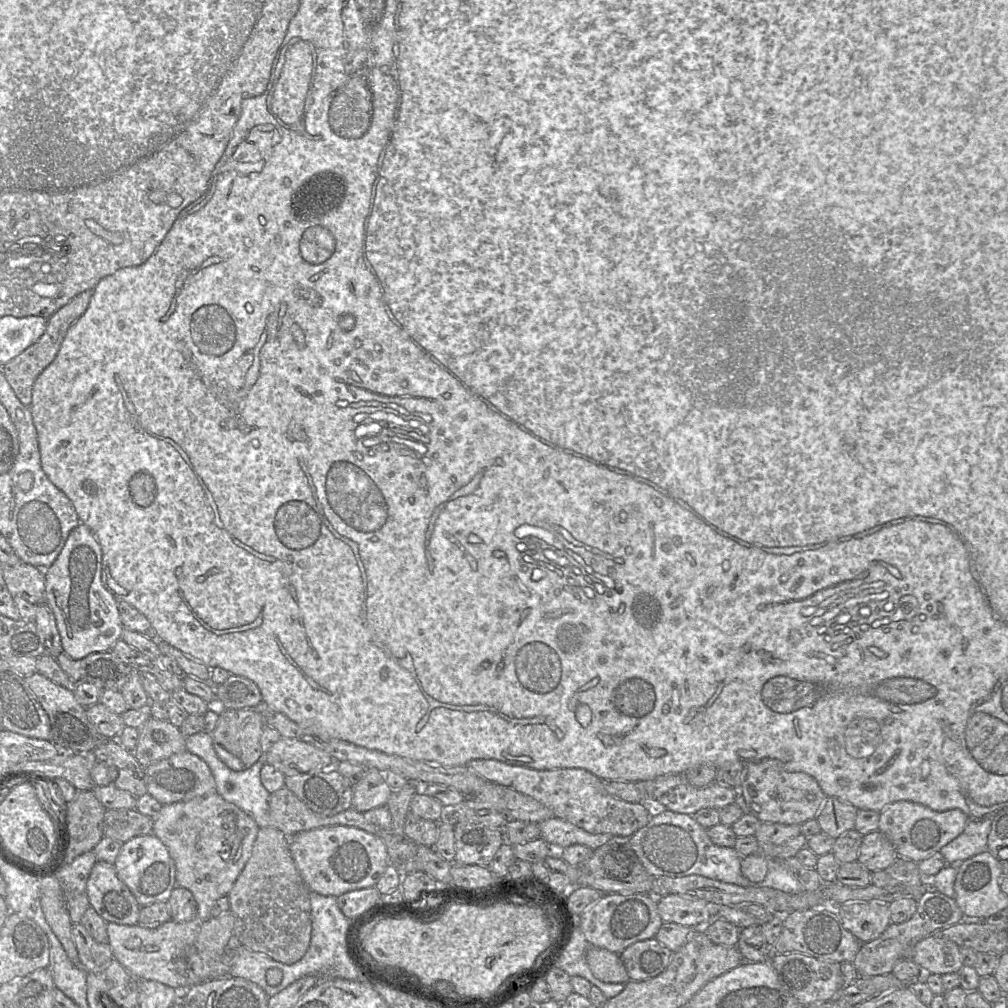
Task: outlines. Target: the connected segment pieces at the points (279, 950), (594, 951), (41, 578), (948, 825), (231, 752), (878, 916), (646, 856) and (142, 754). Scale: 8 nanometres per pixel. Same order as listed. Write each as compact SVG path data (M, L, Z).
M260 828L252 855L228 895L235 919L234 943L287 965L304 956L312 932L311 891L296 868L289 843L290 838L279 829Z
M590 945L586 961L593 975L602 982L626 984L630 981L619 954Z
M28 563L3 565L3 577L13 597L20 596L32 604L45 602L45 570Z
M896 801L879 812L878 831L881 831L894 845L898 857L915 863L928 858L960 835L969 817L959 809L934 811L924 805L910 801Z
M220 709L216 727L211 733L216 755L234 771L250 768L263 754L260 738L265 725L262 714L256 709Z
M879 901L846 902L835 911L844 928L866 943L878 938L891 923L888 905Z
M658 809L653 812L649 822L632 836L629 844L645 870L654 877L684 877L700 875L713 880L735 884L741 887L769 887L789 894L803 890L799 881L779 860L767 858L768 871L761 882L751 882L741 872L742 856L734 847L715 845L707 830L688 814Z
M150 717L140 728L138 744L133 752L143 768L186 750L186 738L178 727Z

